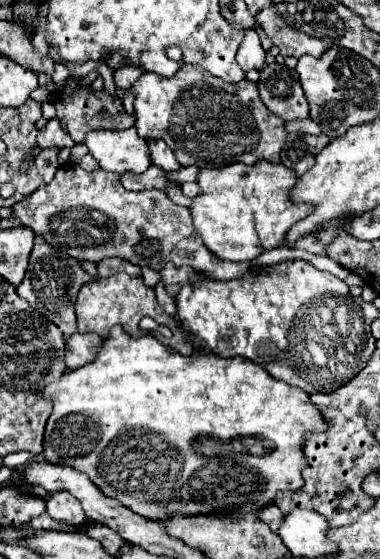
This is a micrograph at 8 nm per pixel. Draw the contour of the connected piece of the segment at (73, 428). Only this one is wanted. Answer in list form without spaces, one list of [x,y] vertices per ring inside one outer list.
[[[121,325],[113,327],[109,337],[103,339],[95,361],[79,367],[79,369],[67,369],[63,377],[51,385],[47,385],[41,391],[43,399],[53,403],[53,413],[45,427],[45,441],[43,441],[43,453],[45,459],[53,465],[67,465],[73,469],[79,469],[85,473],[105,495],[117,499],[121,505],[129,507],[131,511],[147,517],[147,519],[163,519],[171,513],[209,513],[209,511],[225,511],[239,507],[239,511],[253,511],[257,513],[259,507],[265,503],[273,503],[277,491],[297,491],[303,485],[301,471],[305,467],[305,457],[301,455],[303,435],[309,431],[325,431],[325,421],[317,407],[309,401],[309,395],[303,389],[295,389],[287,385],[285,381],[273,379],[261,365],[255,365],[249,359],[241,357],[217,357],[217,355],[191,355],[183,357],[181,353],[165,347],[159,343],[153,335],[143,335],[139,339],[127,335]]]

